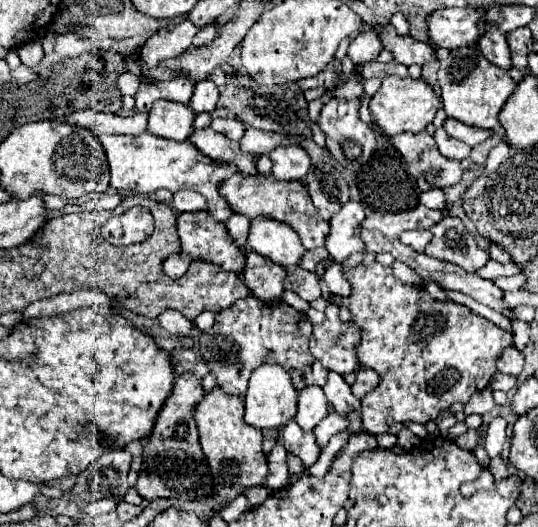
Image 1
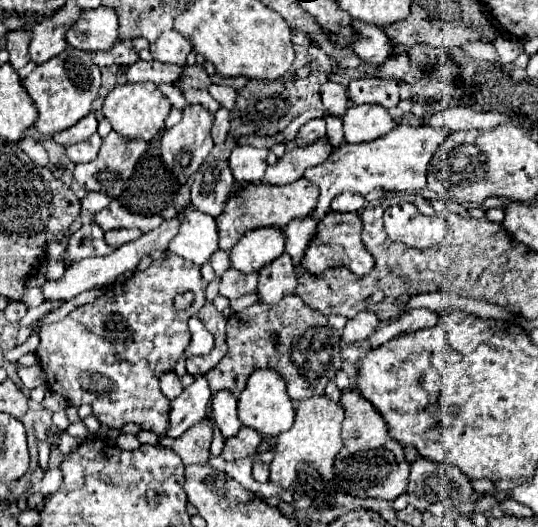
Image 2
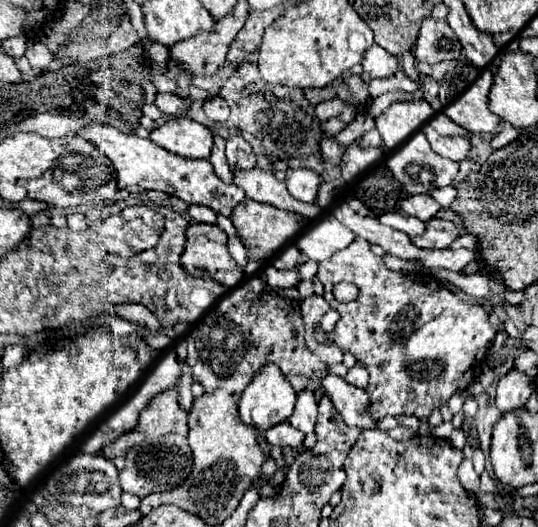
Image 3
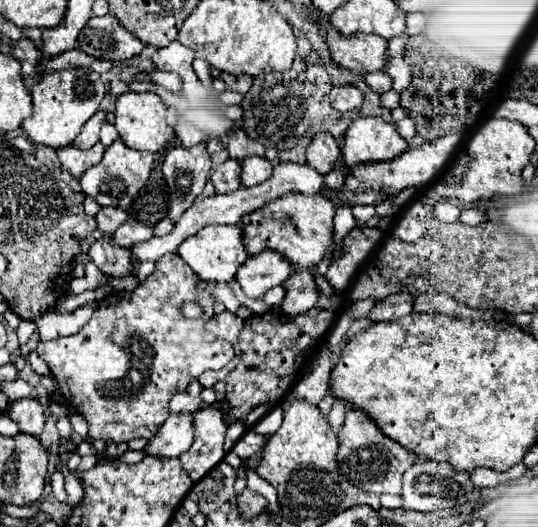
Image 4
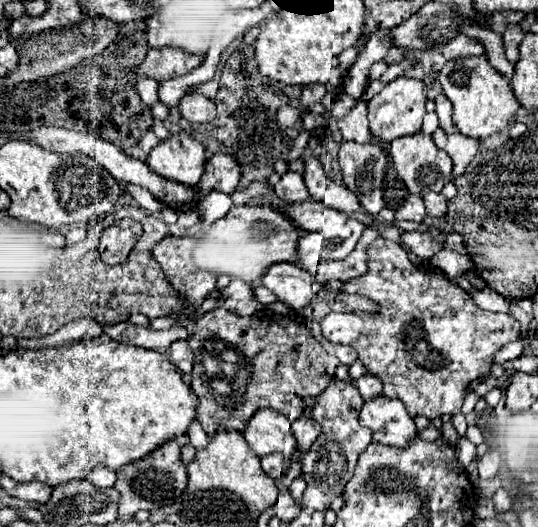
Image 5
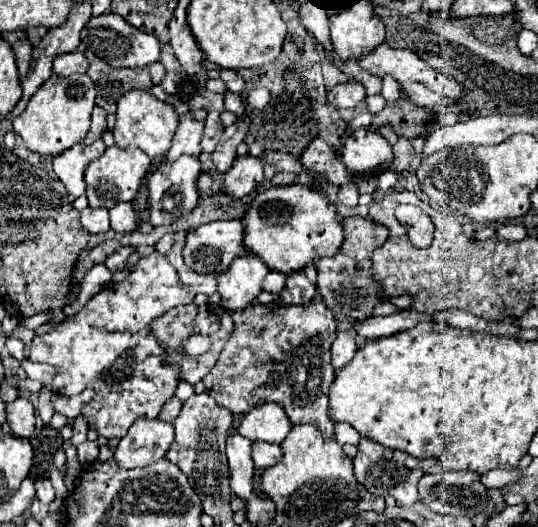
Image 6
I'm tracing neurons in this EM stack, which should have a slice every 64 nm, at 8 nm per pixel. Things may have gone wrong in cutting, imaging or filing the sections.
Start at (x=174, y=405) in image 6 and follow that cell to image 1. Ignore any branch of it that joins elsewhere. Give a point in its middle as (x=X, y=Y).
(x=368, y=380)

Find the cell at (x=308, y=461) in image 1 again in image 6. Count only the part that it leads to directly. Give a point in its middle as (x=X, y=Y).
(x=265, y=455)

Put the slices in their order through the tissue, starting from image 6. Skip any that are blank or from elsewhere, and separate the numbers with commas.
6, 5, 4, 3, 2, 1

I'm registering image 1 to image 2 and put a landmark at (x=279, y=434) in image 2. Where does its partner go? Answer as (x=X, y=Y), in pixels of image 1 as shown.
(x=258, y=434)

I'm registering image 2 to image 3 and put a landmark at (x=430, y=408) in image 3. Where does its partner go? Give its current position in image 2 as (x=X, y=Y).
(x=95, y=419)

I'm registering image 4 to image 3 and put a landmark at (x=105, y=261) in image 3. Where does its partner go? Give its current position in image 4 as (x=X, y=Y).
(x=430, y=245)

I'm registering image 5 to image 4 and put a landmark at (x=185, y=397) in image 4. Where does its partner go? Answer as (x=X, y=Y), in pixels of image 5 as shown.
(x=367, y=371)

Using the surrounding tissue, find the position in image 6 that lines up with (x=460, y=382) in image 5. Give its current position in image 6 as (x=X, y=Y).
(x=81, y=400)

